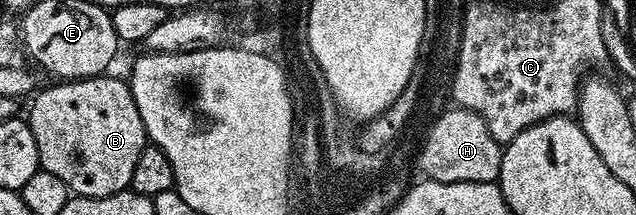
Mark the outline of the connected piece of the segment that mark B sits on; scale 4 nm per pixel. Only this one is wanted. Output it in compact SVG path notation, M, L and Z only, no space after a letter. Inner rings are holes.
M104 73L94 79L59 81L54 85L30 100L29 122L33 141L37 141L40 168L61 177L68 192L76 196L109 197L128 190L137 157L141 157L141 149L149 146L145 121L137 113L130 82Z

